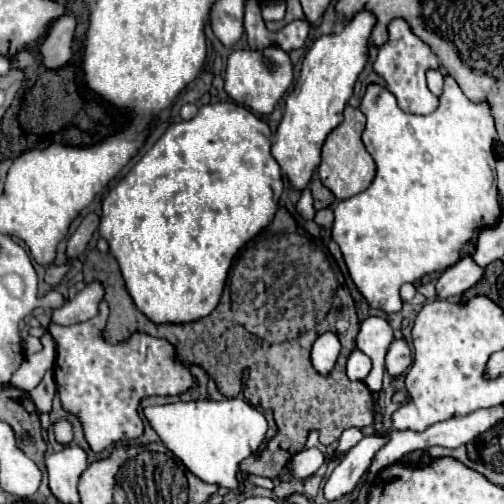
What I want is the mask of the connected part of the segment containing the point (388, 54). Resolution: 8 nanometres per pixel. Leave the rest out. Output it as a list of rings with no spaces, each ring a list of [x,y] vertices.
[[[394,19],[388,25],[388,33],[390,39],[380,47],[376,61],[374,61],[374,71],[378,75],[382,75],[382,79],[386,81],[386,87],[396,95],[398,107],[406,113],[416,113],[416,115],[428,115],[436,109],[438,97],[430,93],[430,89],[426,87],[426,69],[434,69],[438,67],[438,59],[432,53],[432,49],[414,35],[414,31],[410,29],[410,25],[404,19]]]

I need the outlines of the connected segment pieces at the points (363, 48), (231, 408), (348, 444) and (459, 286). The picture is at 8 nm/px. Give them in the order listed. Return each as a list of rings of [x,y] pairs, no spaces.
[[[362,9],[350,21],[346,21],[340,33],[318,37],[302,61],[298,83],[286,97],[284,117],[278,125],[276,143],[272,145],[274,159],[296,189],[304,189],[308,185],[314,169],[320,163],[320,149],[326,135],[342,121],[342,111],[352,95],[354,83],[370,57],[368,43],[374,25],[376,15]]]
[[[242,399],[222,401],[176,401],[156,407],[144,407],[144,417],[160,437],[162,445],[170,449],[188,471],[206,483],[234,489],[238,485],[238,463],[266,441],[268,423],[264,415]]]
[[[350,427],[350,429],[346,429],[344,433],[342,433],[342,437],[338,439],[338,447],[334,449],[334,453],[338,453],[338,455],[346,455],[360,439],[362,439],[364,435],[362,435],[362,431],[360,429],[356,429],[356,427]]]
[[[464,257],[440,275],[436,283],[436,293],[440,299],[460,297],[482,277],[484,277],[484,267],[480,267],[472,257]]]

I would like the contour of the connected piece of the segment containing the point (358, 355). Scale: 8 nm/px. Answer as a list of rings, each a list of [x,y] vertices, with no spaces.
[[[354,349],[352,355],[348,357],[346,369],[348,369],[348,379],[358,379],[358,381],[362,381],[362,379],[370,373],[372,361],[368,359],[368,355],[364,355],[362,351]]]

